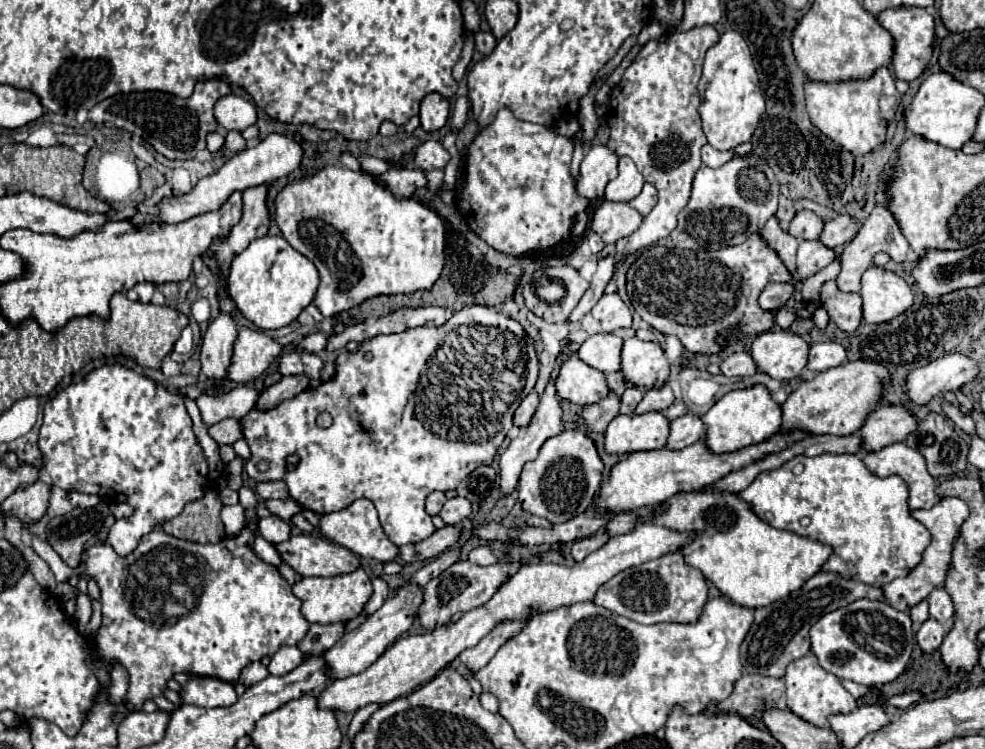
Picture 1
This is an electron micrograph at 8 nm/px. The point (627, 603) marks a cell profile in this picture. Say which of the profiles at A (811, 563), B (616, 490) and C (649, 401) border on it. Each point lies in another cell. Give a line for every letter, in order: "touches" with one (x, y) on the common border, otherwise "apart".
A: touches (693, 566)
B: apart
C: apart

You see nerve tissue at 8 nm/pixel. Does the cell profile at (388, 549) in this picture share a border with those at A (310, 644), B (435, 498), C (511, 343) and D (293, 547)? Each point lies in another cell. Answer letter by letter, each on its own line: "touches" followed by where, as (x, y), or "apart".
A: apart
B: apart
C: touches (377, 515)
D: touches (342, 547)

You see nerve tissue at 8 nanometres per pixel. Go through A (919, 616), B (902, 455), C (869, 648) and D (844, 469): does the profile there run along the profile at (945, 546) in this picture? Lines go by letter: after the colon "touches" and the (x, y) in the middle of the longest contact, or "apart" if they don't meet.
A: touches (917, 603)
B: touches (926, 508)
C: touches (894, 607)
D: touches (923, 550)

